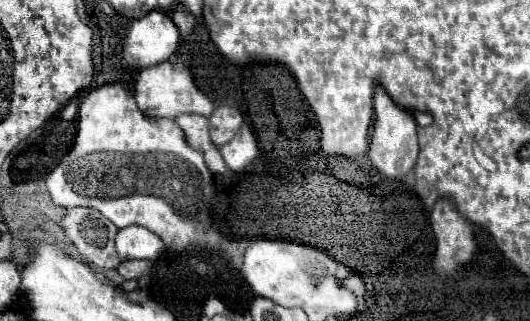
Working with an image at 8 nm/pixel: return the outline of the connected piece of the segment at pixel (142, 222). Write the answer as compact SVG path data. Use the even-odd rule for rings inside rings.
M121 86L95 88L83 100L83 104L79 106L79 132L75 136L75 142L73 142L69 154L63 156L59 166L47 176L47 190L51 194L53 204L59 208L93 208L99 214L103 214L107 220L111 220L117 228L125 228L131 224L149 228L165 242L167 248L175 250L175 252L177 252L177 248L187 248L187 246L195 246L201 250L217 250L221 246L221 242L225 240L223 234L213 226L211 216L209 216L209 206L211 206L211 198L215 194L215 186L213 186L213 174L207 170L203 156L197 150L191 150L191 146L187 146L187 140L183 138L183 132L179 132L179 126L175 126L175 120L171 120L171 118L147 118L135 106L135 98L129 92L125 92Z

